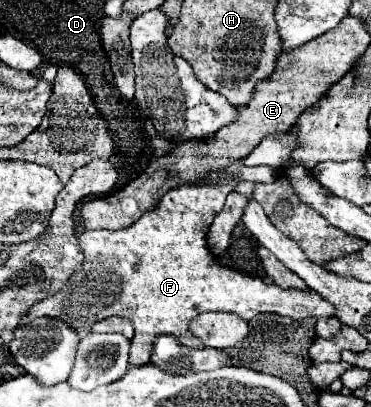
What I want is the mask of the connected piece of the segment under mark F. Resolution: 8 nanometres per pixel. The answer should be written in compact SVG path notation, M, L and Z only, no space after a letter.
M257 166L257 168L239 168L235 172L235 178L225 184L203 184L203 186L179 186L171 192L167 192L155 210L143 214L133 226L123 230L89 230L79 236L79 246L85 252L83 264L75 268L69 282L61 286L61 290L45 300L35 302L27 314L23 314L23 322L29 322L37 316L47 318L59 318L61 322L67 322L73 330L89 330L95 322L121 316L127 318L133 328L133 350L129 356L131 366L143 366L149 362L153 342L161 334L175 336L183 346L189 348L203 348L201 340L191 336L189 322L203 314L203 312L233 312L245 320L251 320L253 316L261 312L289 316L293 320L301 320L307 316L315 318L331 318L335 316L335 306L321 298L313 290L295 290L295 288L281 288L277 284L265 284L259 276L247 276L235 270L229 270L217 262L217 258L207 250L205 234L215 218L215 214L223 208L225 196L235 190L237 182L251 180L251 182L273 182L277 178L277 172L271 166Z

